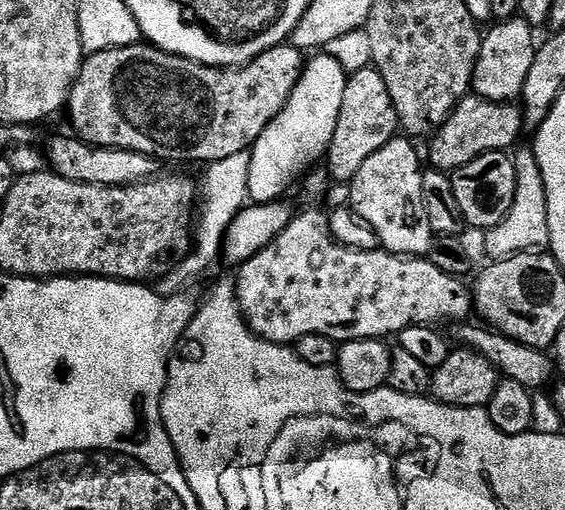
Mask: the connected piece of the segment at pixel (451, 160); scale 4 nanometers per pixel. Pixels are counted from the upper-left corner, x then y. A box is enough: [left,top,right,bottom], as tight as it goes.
[429,92,524,172]

